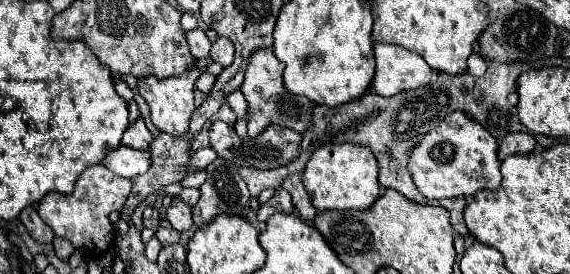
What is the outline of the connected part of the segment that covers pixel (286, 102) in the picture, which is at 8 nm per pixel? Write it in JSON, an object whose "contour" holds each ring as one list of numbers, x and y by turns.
{"contour":[[272,49,256,51,256,55,252,55,252,59,246,67,246,79,240,87,240,91,244,93,244,97,248,101,248,135,250,137,256,137,258,131,264,131,268,125,288,127,298,133,304,133,308,127,312,127,314,103,306,97,290,93,282,85,282,71,284,71,284,63,278,61,278,57,274,55]]}

